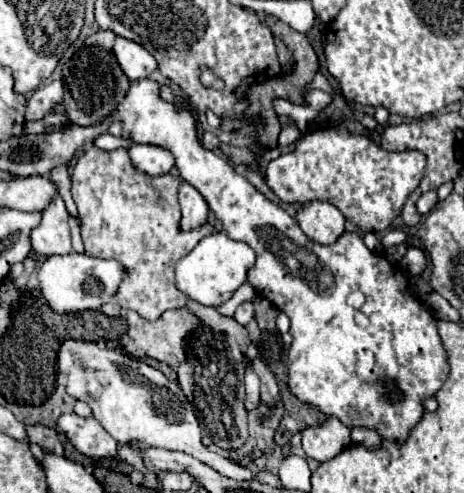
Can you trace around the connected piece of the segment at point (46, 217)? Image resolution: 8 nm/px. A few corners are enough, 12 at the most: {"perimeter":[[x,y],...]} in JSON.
{"perimeter":[[58,192],[30,242],[40,256],[70,254],[68,212]]}

